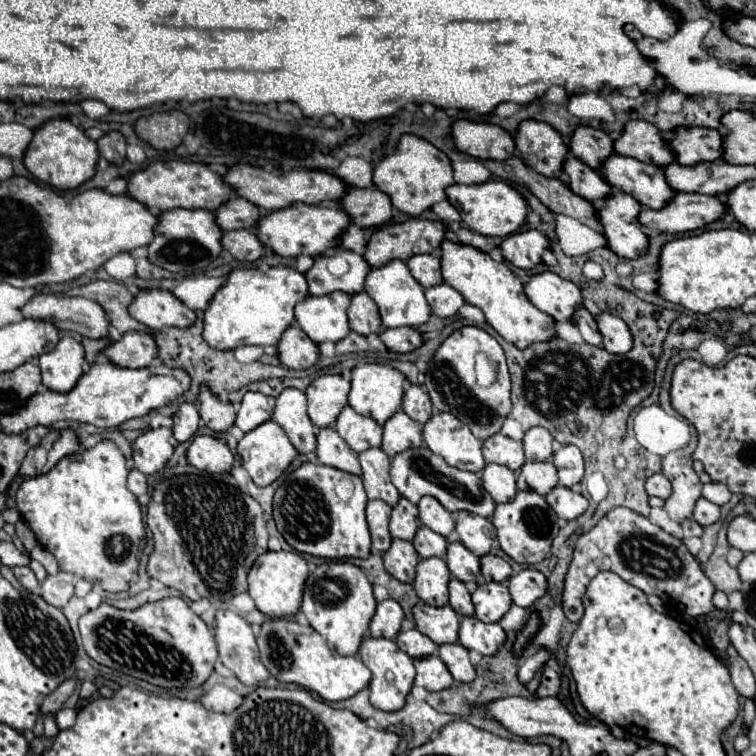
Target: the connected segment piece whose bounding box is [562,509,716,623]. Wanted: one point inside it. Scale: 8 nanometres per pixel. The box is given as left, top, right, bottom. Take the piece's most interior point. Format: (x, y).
(627, 544)

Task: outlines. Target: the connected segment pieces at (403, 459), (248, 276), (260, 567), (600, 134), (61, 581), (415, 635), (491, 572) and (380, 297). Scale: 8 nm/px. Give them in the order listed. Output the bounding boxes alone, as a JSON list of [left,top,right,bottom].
[[390,445,496,517],[202,267,308,349],[248,551,308,617],[568,125,614,169],[40,573,74,607],[394,629,438,657],[480,555,512,581],[364,259,432,327]]

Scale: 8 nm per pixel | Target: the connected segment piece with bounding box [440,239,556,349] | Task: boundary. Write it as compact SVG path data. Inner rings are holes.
M444 239L442 245L442 255L440 255L440 267L442 267L442 279L450 287L454 287L466 303L476 305L486 321L498 331L500 337L504 337L510 343L516 343L520 349L534 341L546 341L556 335L554 331L554 319L542 311L538 311L522 293L522 281L514 277L514 273L506 267L502 261L494 261L488 253L464 245L464 243L454 243Z

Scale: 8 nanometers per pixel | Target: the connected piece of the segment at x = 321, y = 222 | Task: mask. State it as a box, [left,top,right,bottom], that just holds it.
[256,203,350,257]

